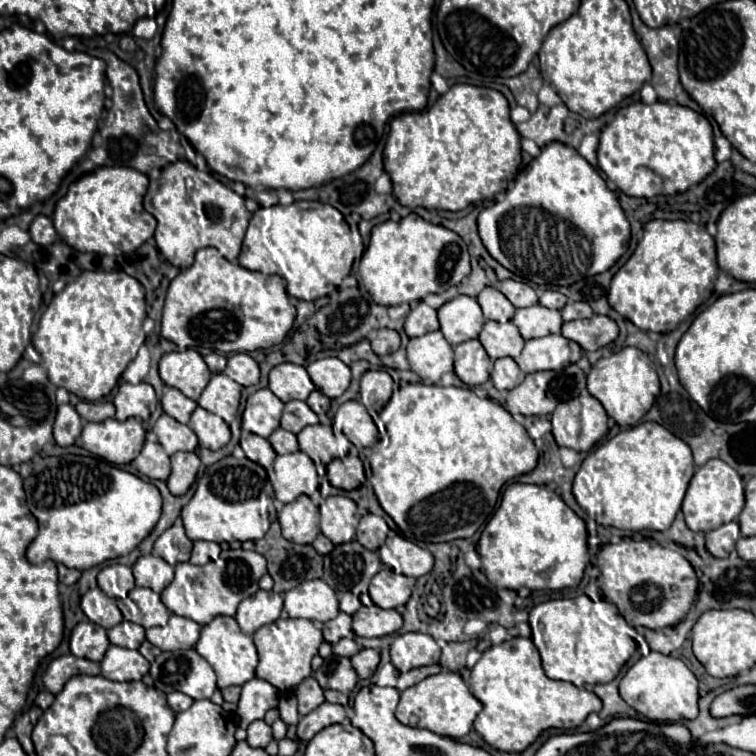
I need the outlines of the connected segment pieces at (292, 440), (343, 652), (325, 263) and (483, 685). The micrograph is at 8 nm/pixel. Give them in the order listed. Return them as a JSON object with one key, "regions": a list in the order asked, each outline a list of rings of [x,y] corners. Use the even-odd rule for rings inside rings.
{"regions":[[[[277,428],[271,436],[269,436],[269,442],[273,446],[273,450],[277,454],[289,454],[289,452],[297,452],[299,446],[297,446],[297,438],[293,432],[287,432],[283,428]]],[[[341,638],[341,640],[333,646],[333,654],[337,654],[337,656],[347,656],[347,658],[355,656],[359,650],[361,650],[361,646],[359,646],[353,638]]],[[[305,200],[289,206],[275,204],[259,208],[243,238],[239,264],[247,270],[281,276],[293,298],[317,300],[327,296],[349,276],[354,261],[360,259],[365,250],[358,222],[352,220],[355,218],[352,214],[349,216],[341,216],[331,204],[315,202],[315,206],[305,206]]],[[[521,636],[485,650],[481,660],[471,670],[469,688],[471,688],[473,696],[483,704],[483,710],[475,718],[475,730],[483,736],[483,740],[487,744],[491,744],[493,748],[497,748],[501,752],[523,752],[541,736],[541,732],[545,732],[549,728],[573,730],[573,728],[581,726],[583,720],[591,712],[599,712],[603,708],[603,702],[593,692],[587,692],[585,688],[577,688],[571,682],[559,682],[559,680],[547,678],[543,672],[541,658],[537,654],[535,644],[531,642],[531,638],[521,638]]]]}

